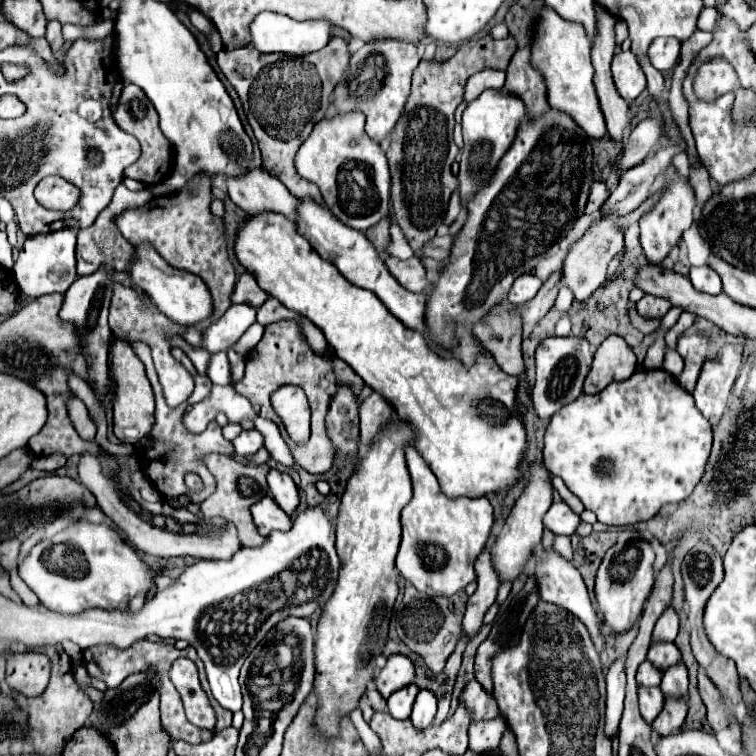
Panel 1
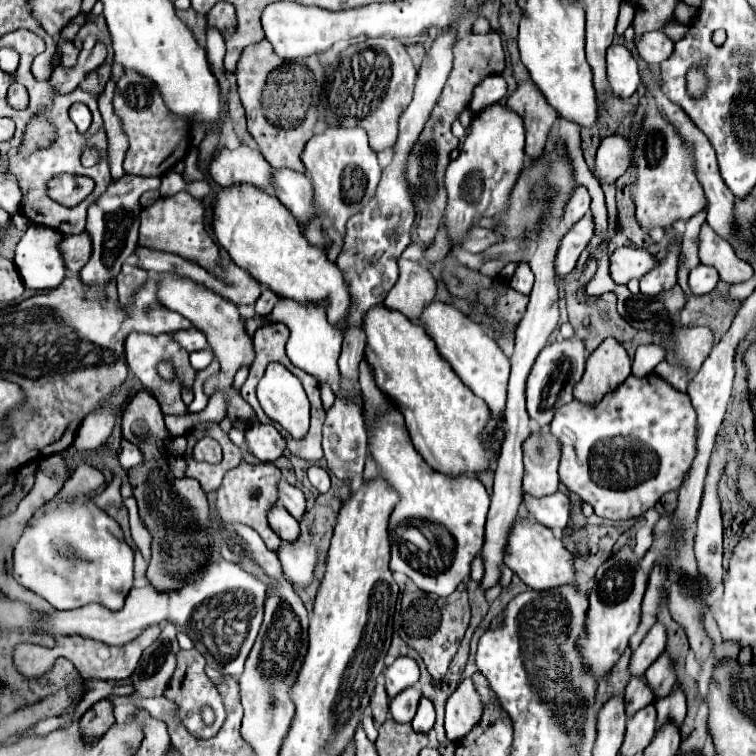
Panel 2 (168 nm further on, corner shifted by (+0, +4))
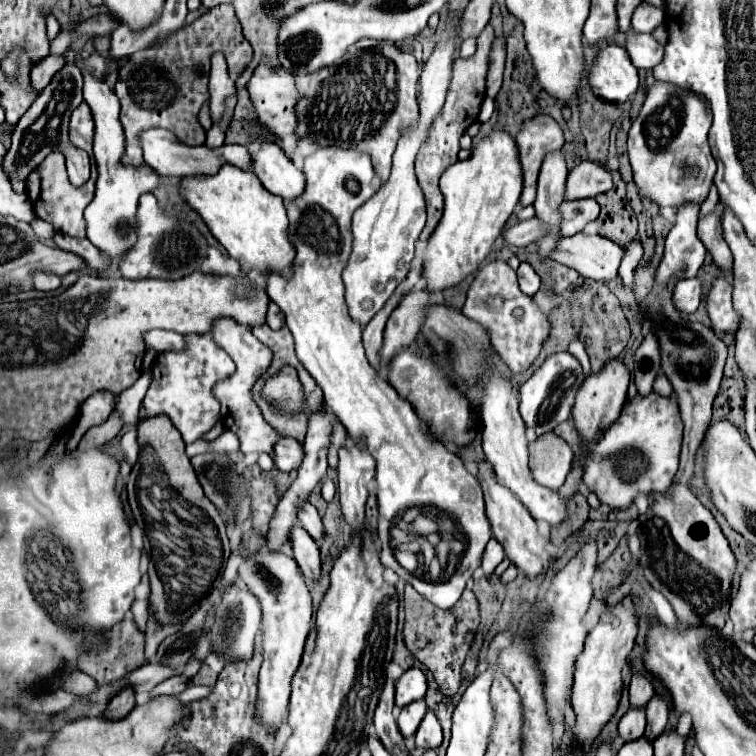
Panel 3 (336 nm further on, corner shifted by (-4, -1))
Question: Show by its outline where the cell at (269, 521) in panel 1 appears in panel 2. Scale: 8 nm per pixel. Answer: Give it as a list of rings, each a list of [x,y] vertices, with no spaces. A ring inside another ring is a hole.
[[[281,506],[271,508],[269,524],[279,534],[279,538],[285,540],[285,542],[293,542],[293,540],[299,538],[299,522],[293,520],[293,516]]]

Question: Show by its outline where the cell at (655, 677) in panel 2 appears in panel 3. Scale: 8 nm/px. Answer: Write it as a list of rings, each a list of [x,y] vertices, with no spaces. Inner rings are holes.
[[[653,695],[653,699],[645,707],[645,713],[647,713],[647,729],[645,729],[645,735],[649,739],[655,739],[667,727],[669,705],[667,705],[667,701],[663,697]]]

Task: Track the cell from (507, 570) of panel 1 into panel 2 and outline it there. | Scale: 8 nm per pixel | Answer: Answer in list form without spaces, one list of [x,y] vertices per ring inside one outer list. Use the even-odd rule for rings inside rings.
[[[549,430],[533,432],[525,440],[523,458],[525,458],[523,492],[535,498],[557,492],[559,484],[557,468],[561,458],[561,444]]]

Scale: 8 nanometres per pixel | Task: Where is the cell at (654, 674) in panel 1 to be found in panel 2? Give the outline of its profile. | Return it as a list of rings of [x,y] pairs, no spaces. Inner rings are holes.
[[[631,678],[631,682],[625,688],[623,700],[625,700],[625,708],[627,708],[625,712],[629,716],[633,716],[641,708],[653,704],[653,692],[651,692],[651,688],[647,686],[647,682],[643,678]]]

